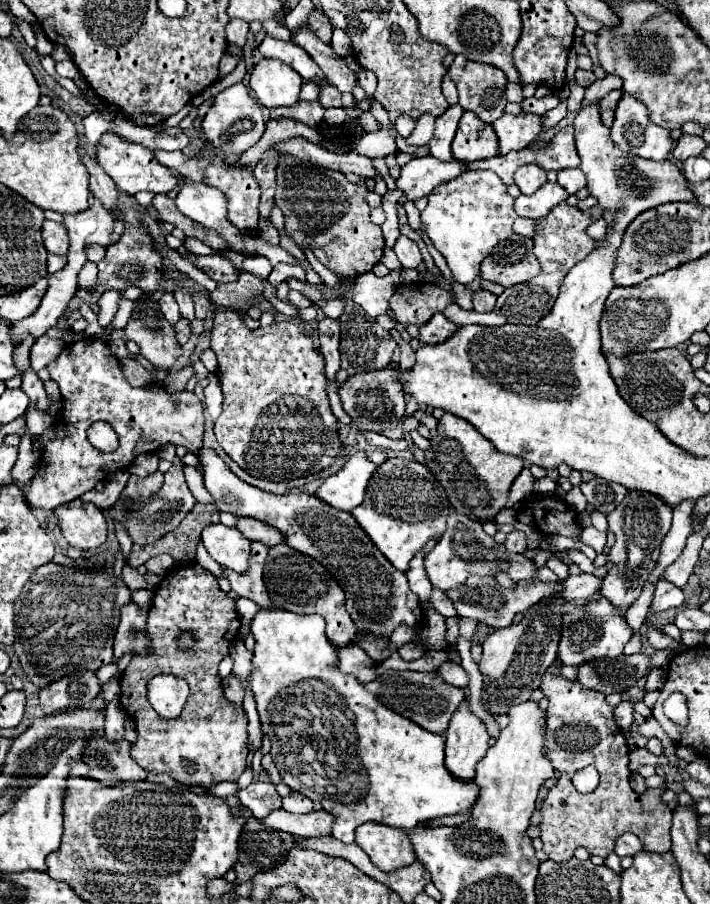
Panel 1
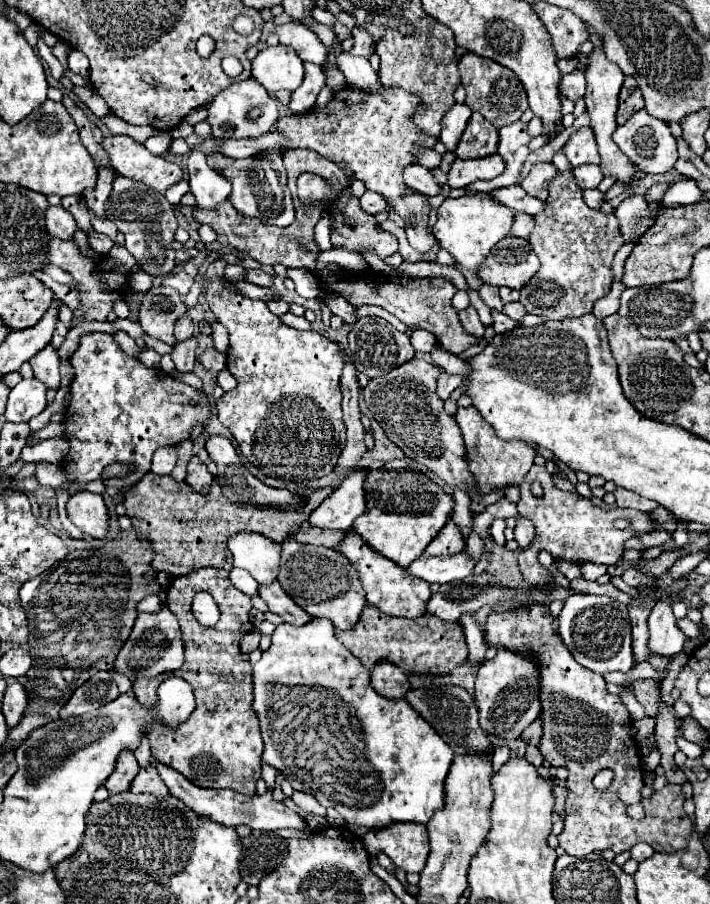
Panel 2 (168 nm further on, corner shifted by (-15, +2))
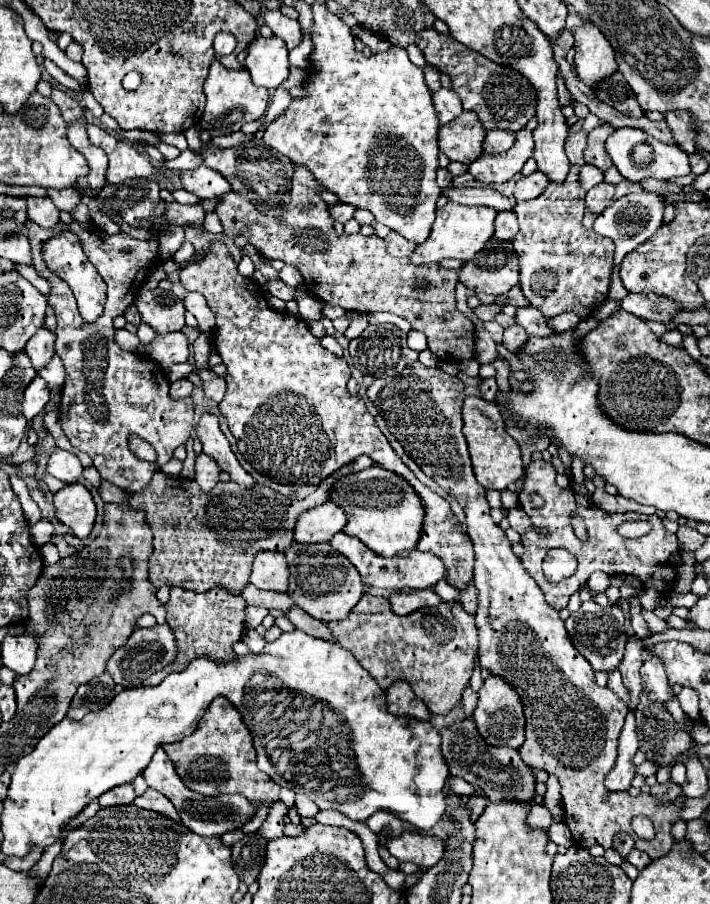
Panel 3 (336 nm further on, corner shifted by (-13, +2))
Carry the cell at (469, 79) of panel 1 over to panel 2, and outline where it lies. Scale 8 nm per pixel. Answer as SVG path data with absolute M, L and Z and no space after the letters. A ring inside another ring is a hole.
M465 53L459 59L459 75L461 75L461 83L467 91L465 105L471 111L479 111L497 129L519 121L523 111L529 107L527 95L525 95L525 89L523 89L523 83L519 81L519 77L513 71L509 71L507 67L495 63L493 59L485 59L475 53Z

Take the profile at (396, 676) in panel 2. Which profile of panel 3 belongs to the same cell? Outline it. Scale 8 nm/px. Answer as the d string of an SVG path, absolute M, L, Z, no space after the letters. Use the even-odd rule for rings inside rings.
M397 681L387 689L387 709L393 715L409 715L421 721L429 719L427 705L413 695L413 689L405 681Z

